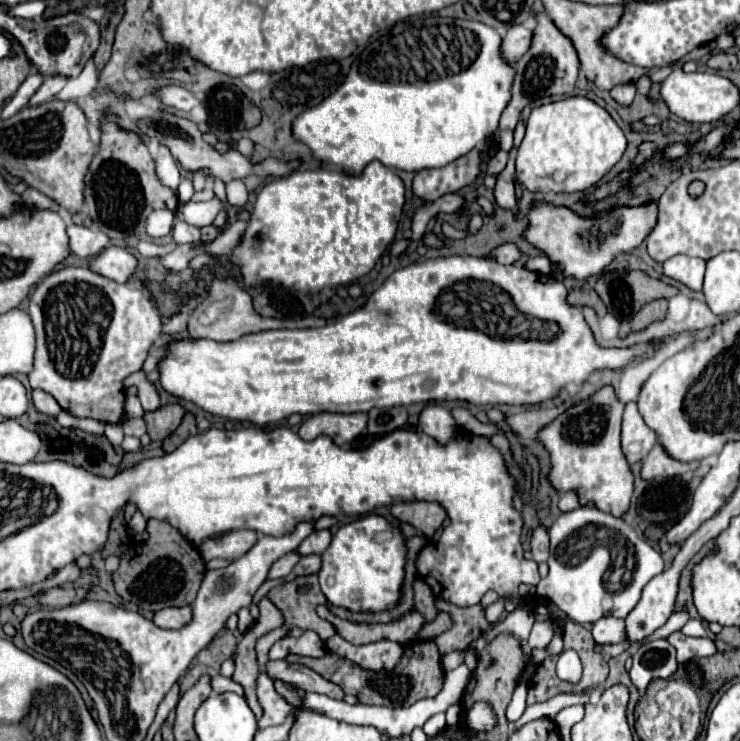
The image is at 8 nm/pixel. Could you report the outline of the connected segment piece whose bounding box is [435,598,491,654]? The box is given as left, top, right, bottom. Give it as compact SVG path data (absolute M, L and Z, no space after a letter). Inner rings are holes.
M437 598L435 606L438 612L449 612L455 620L455 624L437 636L437 648L441 654L449 654L453 650L465 650L477 636L477 632L487 632L491 626L487 624L483 616L481 606L471 606L471 608L457 608L442 598Z

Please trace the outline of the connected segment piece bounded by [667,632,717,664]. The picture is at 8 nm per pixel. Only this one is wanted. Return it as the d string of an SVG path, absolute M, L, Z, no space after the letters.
M673 632L667 640L681 656L681 664L695 656L713 656L717 652L717 646L711 638L691 638L683 632Z

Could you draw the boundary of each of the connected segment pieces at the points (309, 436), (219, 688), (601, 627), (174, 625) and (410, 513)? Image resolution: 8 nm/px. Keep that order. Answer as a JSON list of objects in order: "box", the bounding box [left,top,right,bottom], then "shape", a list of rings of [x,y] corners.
[{"box":[299,412,367,446],"shape":[[[321,412],[311,418],[307,418],[301,428],[299,436],[303,440],[315,440],[317,436],[325,434],[329,436],[337,446],[343,446],[347,442],[353,442],[359,434],[363,434],[367,428],[367,414],[331,414]]]},{"box":[211,676,243,694],"shape":[[[213,676],[211,686],[215,692],[235,692],[235,694],[243,694],[241,684],[233,682],[231,678],[223,678],[223,676]]]},{"box":[591,616,625,644],"shape":[[[605,616],[593,624],[591,630],[595,642],[599,644],[617,644],[625,640],[625,622],[621,618]]]},{"box":[153,606,193,630],"shape":[[[181,606],[181,608],[163,608],[163,610],[155,612],[153,622],[159,628],[177,630],[177,628],[183,628],[185,624],[189,624],[191,618],[193,618],[193,608],[191,606]]]},{"box":[391,500,447,536],"shape":[[[413,500],[413,502],[397,502],[391,506],[391,514],[403,522],[413,524],[417,530],[421,530],[425,536],[433,536],[433,532],[443,524],[447,518],[445,508],[437,502],[425,502],[425,500]]]}]

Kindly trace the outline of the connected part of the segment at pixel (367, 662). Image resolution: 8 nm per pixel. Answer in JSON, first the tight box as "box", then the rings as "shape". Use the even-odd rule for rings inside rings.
{"box":[325,636,403,672],"shape":[[[331,636],[325,646],[329,652],[335,652],[337,656],[345,656],[347,660],[351,660],[357,666],[371,670],[371,672],[395,668],[397,660],[401,660],[401,652],[403,652],[403,646],[393,644],[391,640],[379,640],[369,646],[353,646],[347,640],[343,640],[341,636]]]}

